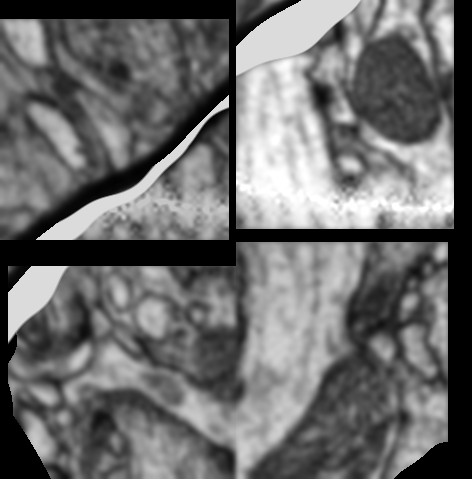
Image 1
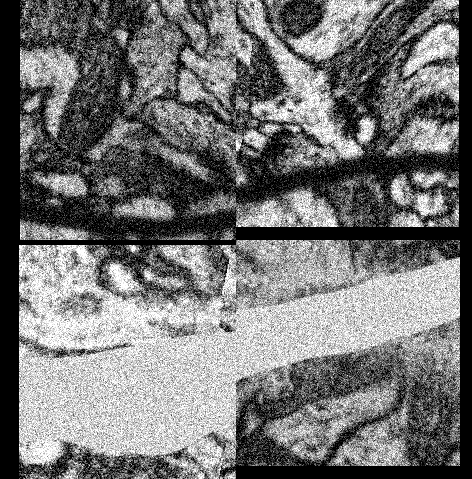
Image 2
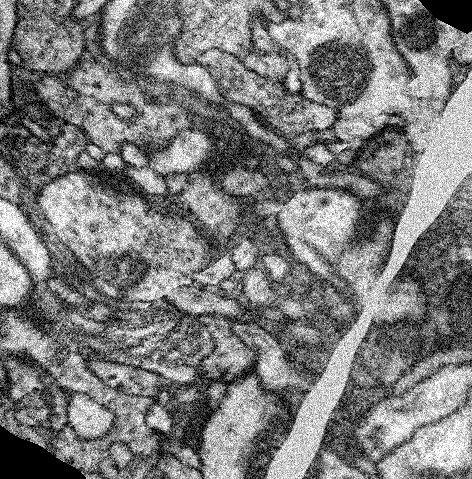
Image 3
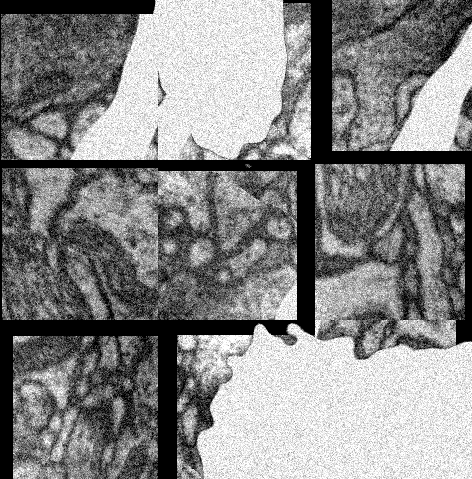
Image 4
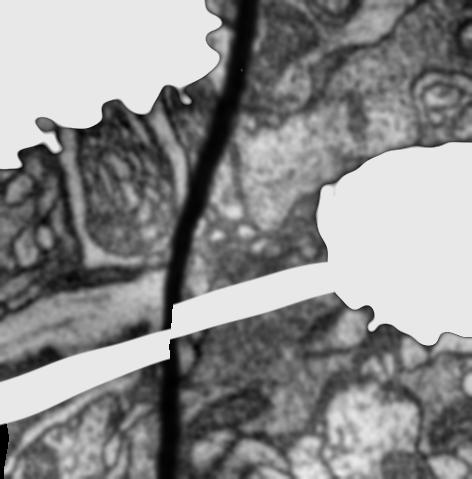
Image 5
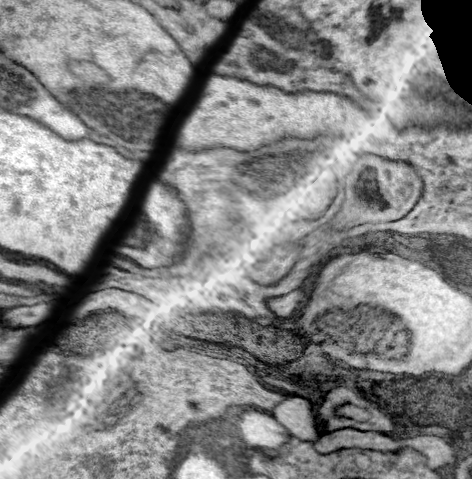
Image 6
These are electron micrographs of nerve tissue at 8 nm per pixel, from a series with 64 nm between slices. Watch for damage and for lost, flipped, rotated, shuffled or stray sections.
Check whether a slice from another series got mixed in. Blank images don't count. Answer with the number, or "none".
6

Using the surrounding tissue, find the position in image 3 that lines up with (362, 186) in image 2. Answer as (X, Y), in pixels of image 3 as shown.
(466, 263)

